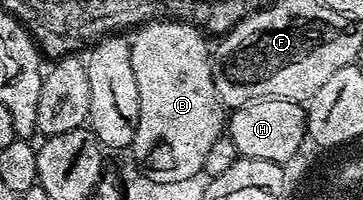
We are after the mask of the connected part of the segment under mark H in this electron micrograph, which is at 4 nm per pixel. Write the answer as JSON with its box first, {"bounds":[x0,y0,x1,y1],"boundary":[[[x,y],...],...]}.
{"bounds":[226,100,306,166],"boundary":[[[254,100],[250,104],[244,104],[240,108],[235,109],[227,117],[226,120],[226,134],[229,138],[234,142],[234,146],[236,147],[237,153],[241,157],[248,157],[250,159],[268,159],[272,163],[276,163],[278,165],[284,166],[287,165],[287,160],[291,158],[292,155],[295,154],[296,151],[300,148],[300,143],[305,143],[306,140],[306,116],[302,111],[301,105],[299,103],[293,102],[291,100]]]}

